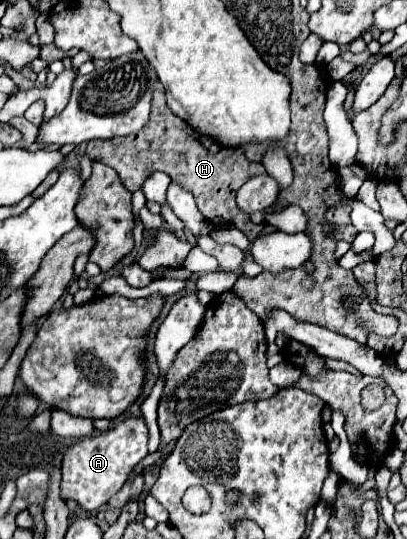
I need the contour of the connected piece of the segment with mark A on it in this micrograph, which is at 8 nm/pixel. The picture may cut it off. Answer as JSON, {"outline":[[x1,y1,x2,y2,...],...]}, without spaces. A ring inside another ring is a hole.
{"outline":[[143,416,127,418,109,428,107,432,95,434,93,438,77,440,73,446,67,448,63,456,63,500,73,500,79,508,87,512,99,510,103,504,107,504,111,496,115,496,121,490,131,470,147,456,147,440,149,430]]}

